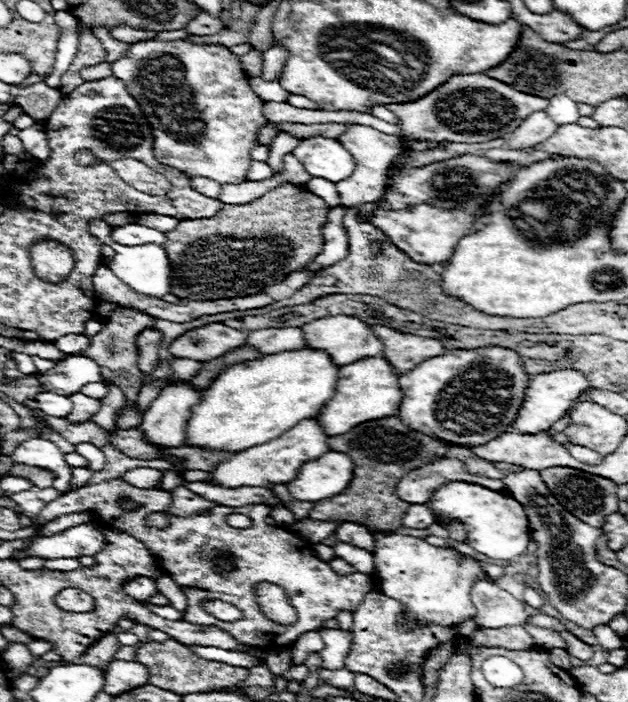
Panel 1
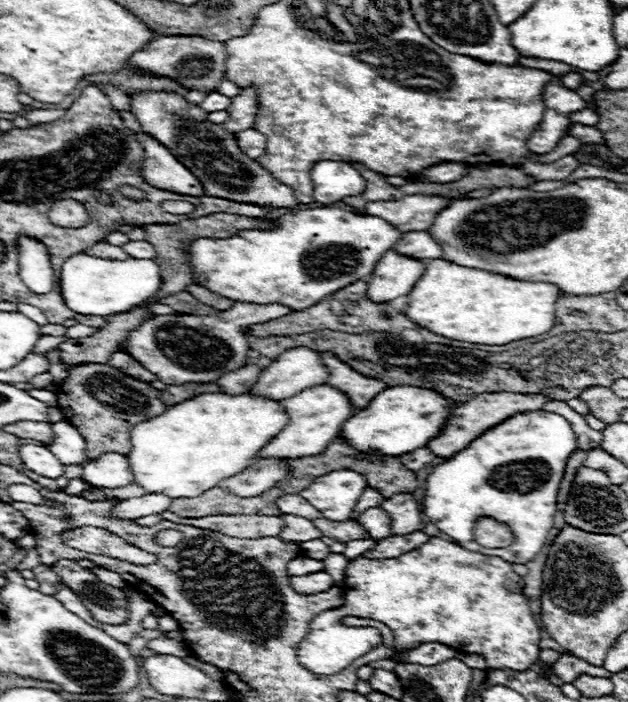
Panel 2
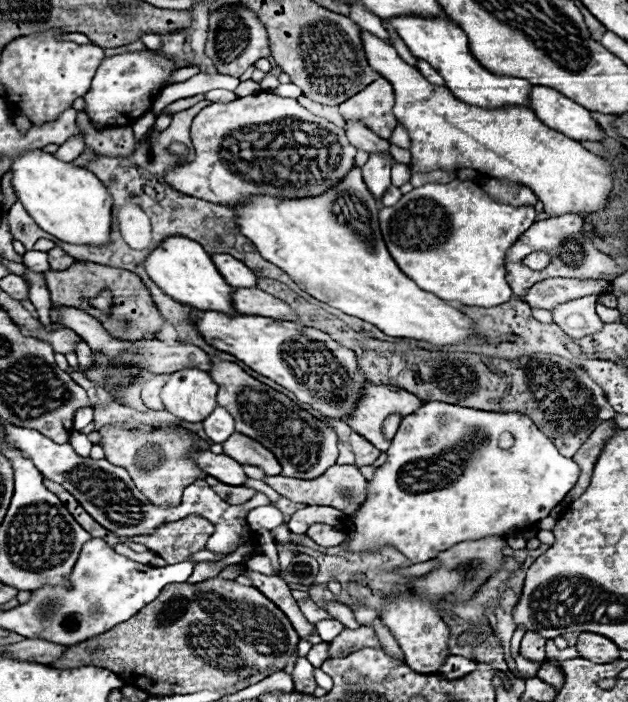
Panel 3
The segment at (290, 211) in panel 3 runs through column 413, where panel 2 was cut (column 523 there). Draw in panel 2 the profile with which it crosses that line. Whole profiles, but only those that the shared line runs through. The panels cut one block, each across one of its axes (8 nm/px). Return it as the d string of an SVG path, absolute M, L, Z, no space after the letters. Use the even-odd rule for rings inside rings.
M428 260L426 272L410 292L406 316L418 326L452 340L500 346L552 330L560 296L562 292L554 284L512 280L448 260Z

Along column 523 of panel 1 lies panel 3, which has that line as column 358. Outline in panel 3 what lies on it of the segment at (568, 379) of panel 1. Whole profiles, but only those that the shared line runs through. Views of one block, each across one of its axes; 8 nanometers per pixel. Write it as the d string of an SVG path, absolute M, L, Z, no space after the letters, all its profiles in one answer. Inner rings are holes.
M370 382L364 384L364 400L360 400L360 406L356 406L356 412L352 412L352 416L348 418L348 426L352 426L352 430L372 442L378 450L386 452L390 448L390 442L386 442L382 434L382 422L390 414L408 416L420 406L422 400L406 390L384 384L376 386Z

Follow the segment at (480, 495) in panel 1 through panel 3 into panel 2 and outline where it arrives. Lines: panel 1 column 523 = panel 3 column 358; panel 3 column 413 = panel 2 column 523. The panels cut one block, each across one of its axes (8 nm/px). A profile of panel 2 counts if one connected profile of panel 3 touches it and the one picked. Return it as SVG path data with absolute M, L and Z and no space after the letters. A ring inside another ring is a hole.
M542 410L516 414L510 420L504 420L502 424L498 424L496 428L490 428L488 432L484 432L468 448L454 454L444 464L432 470L432 474L426 480L426 494L422 500L424 514L430 518L432 524L436 524L442 532L452 536L466 550L480 552L480 554L492 554L510 564L530 562L540 552L552 528L558 486L564 474L566 460L574 450L576 450L576 434L570 428L570 424L564 420L564 416L554 414L554 412L542 412ZM478 516L492 516L508 524L516 536L514 550L488 550L480 546L472 534L472 528Z

